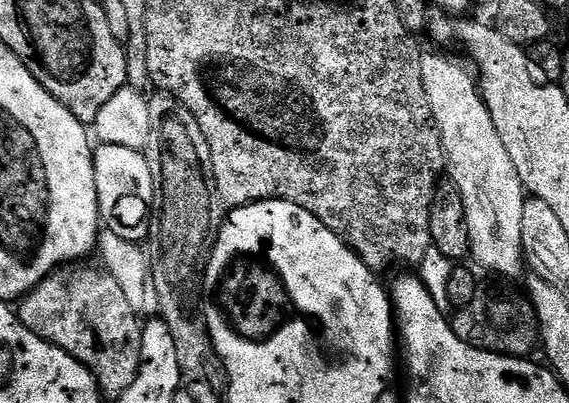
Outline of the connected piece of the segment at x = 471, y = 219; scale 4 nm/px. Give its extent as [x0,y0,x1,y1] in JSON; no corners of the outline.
[423,54,528,279]

